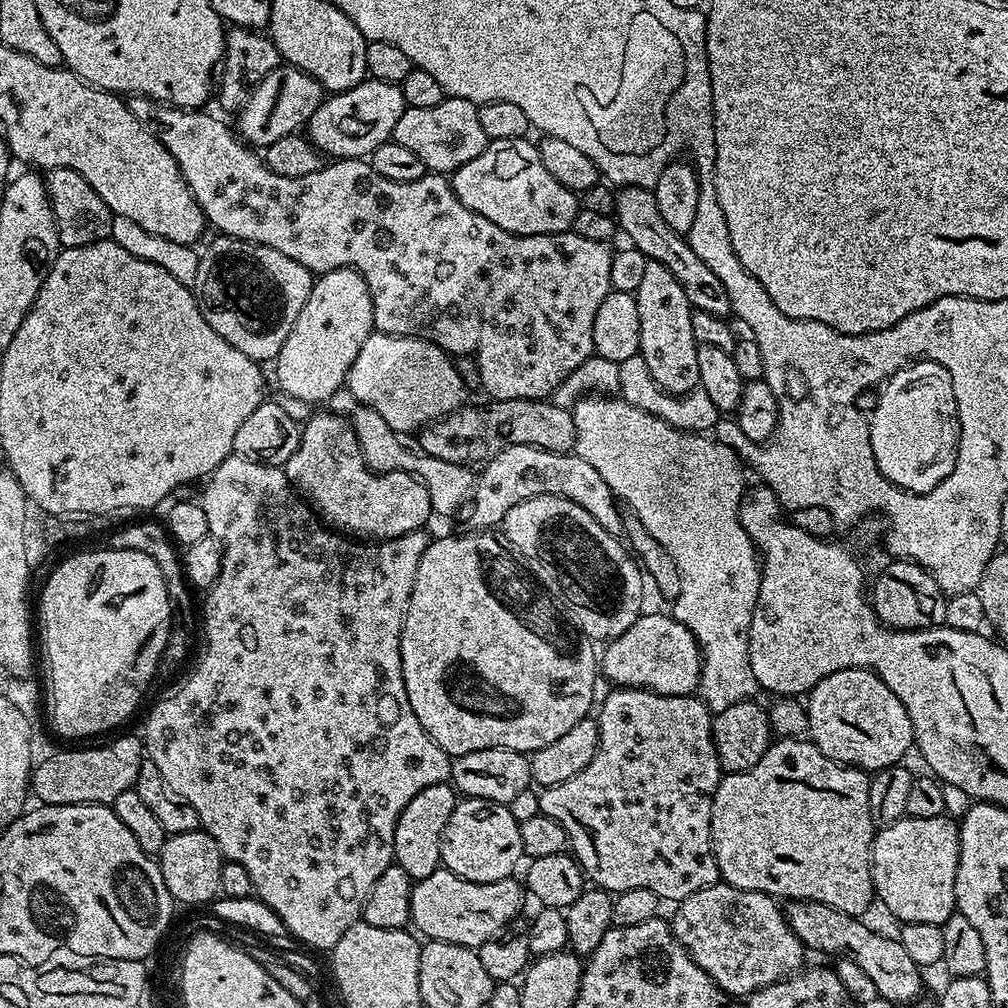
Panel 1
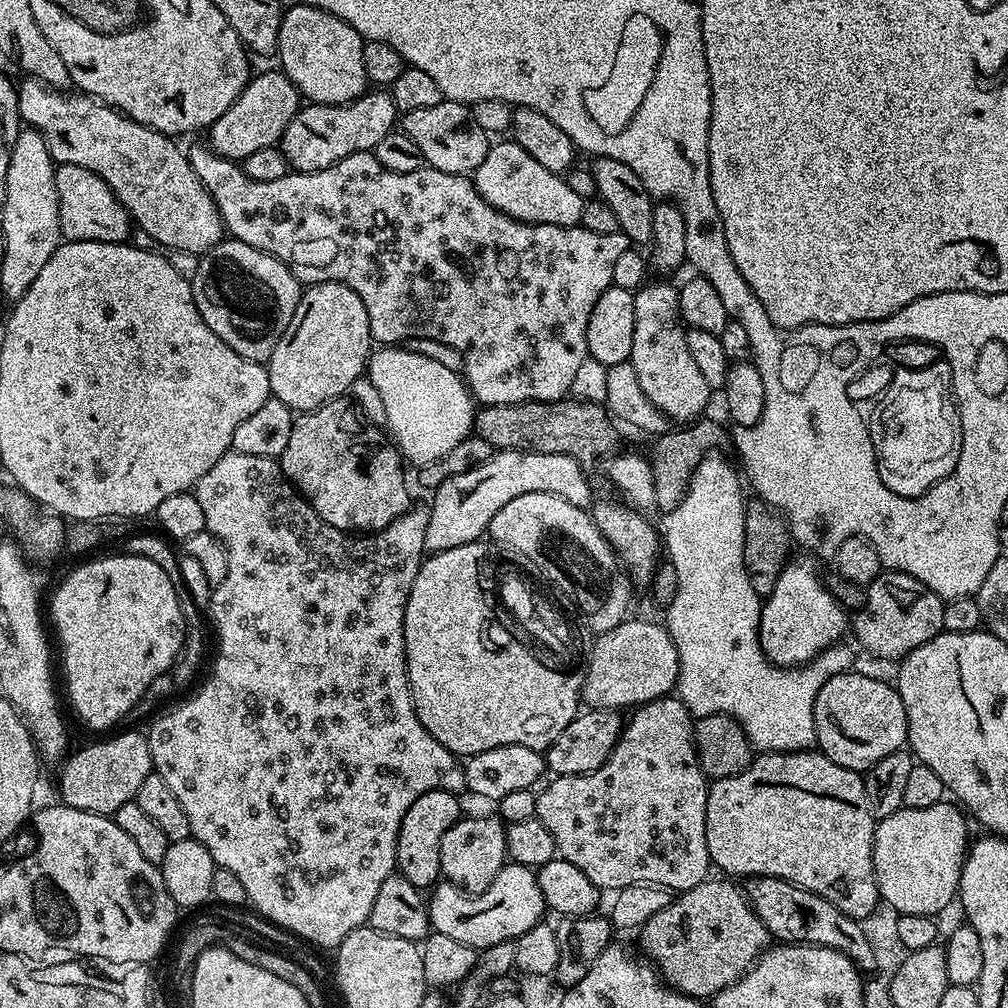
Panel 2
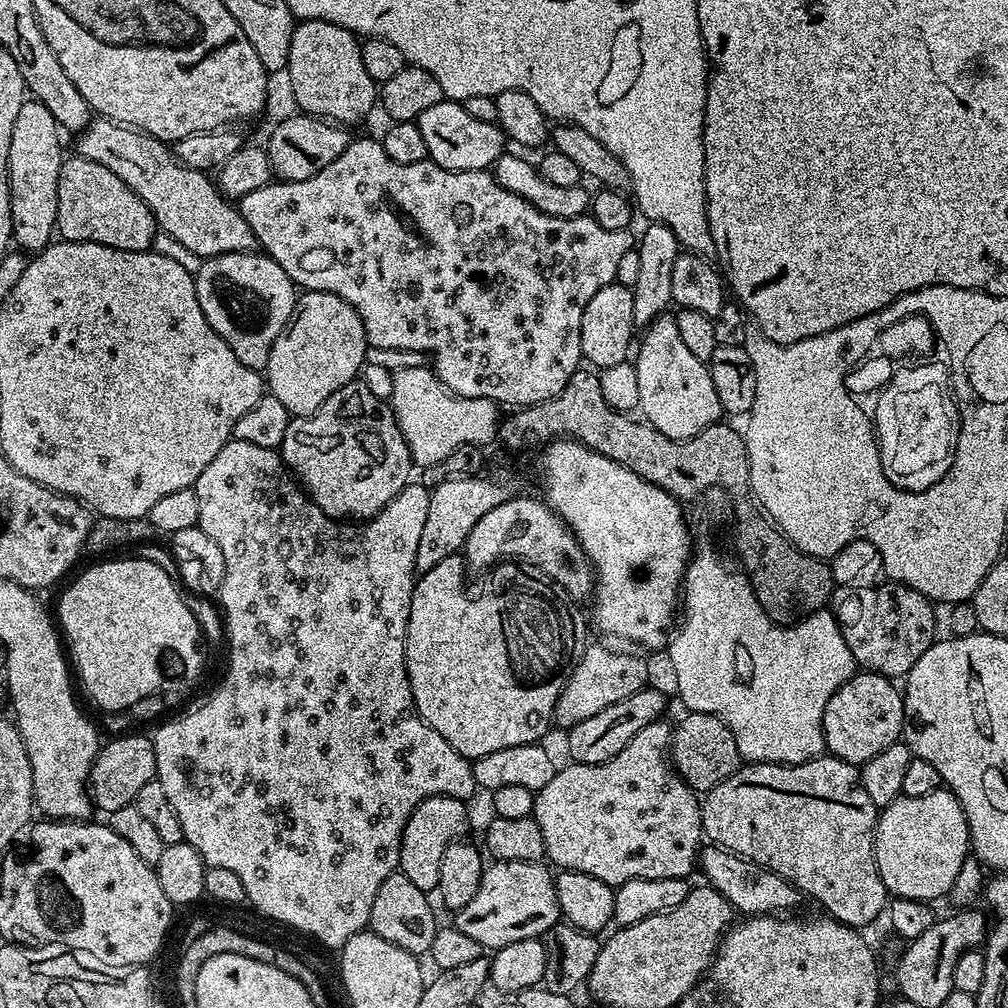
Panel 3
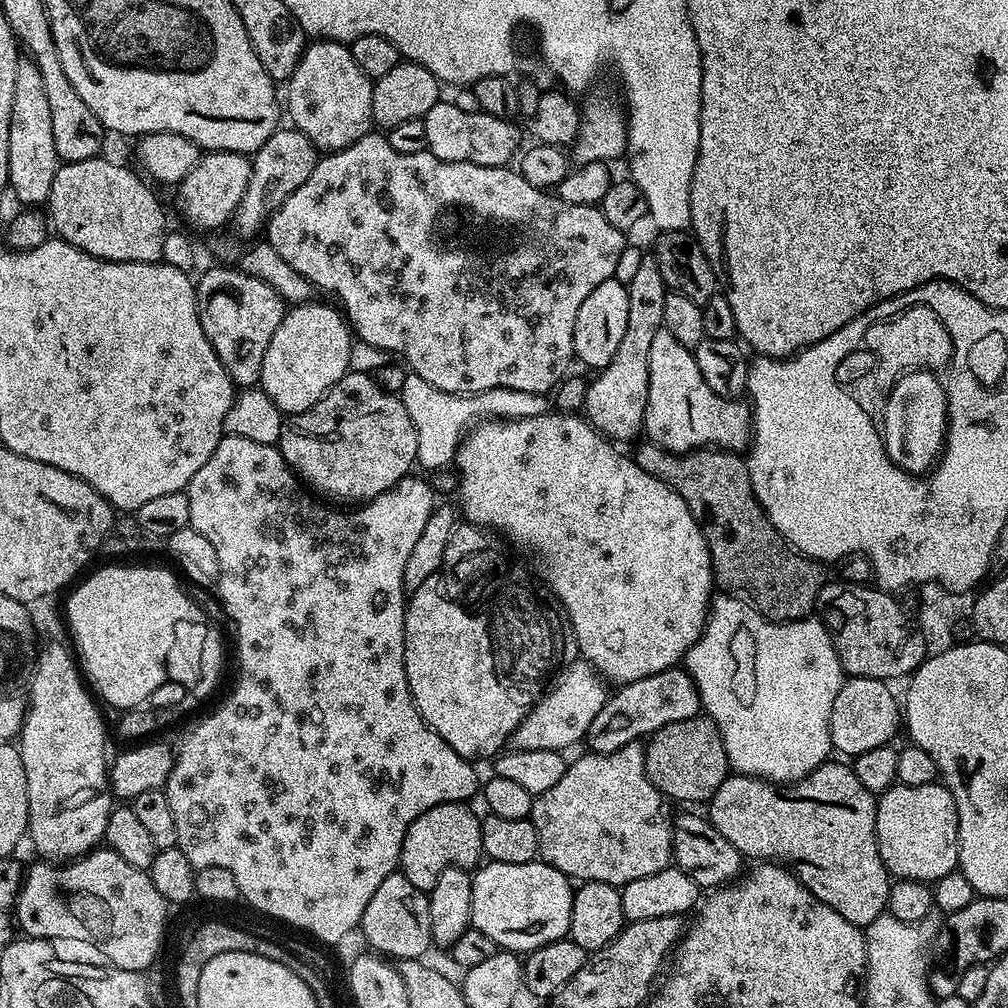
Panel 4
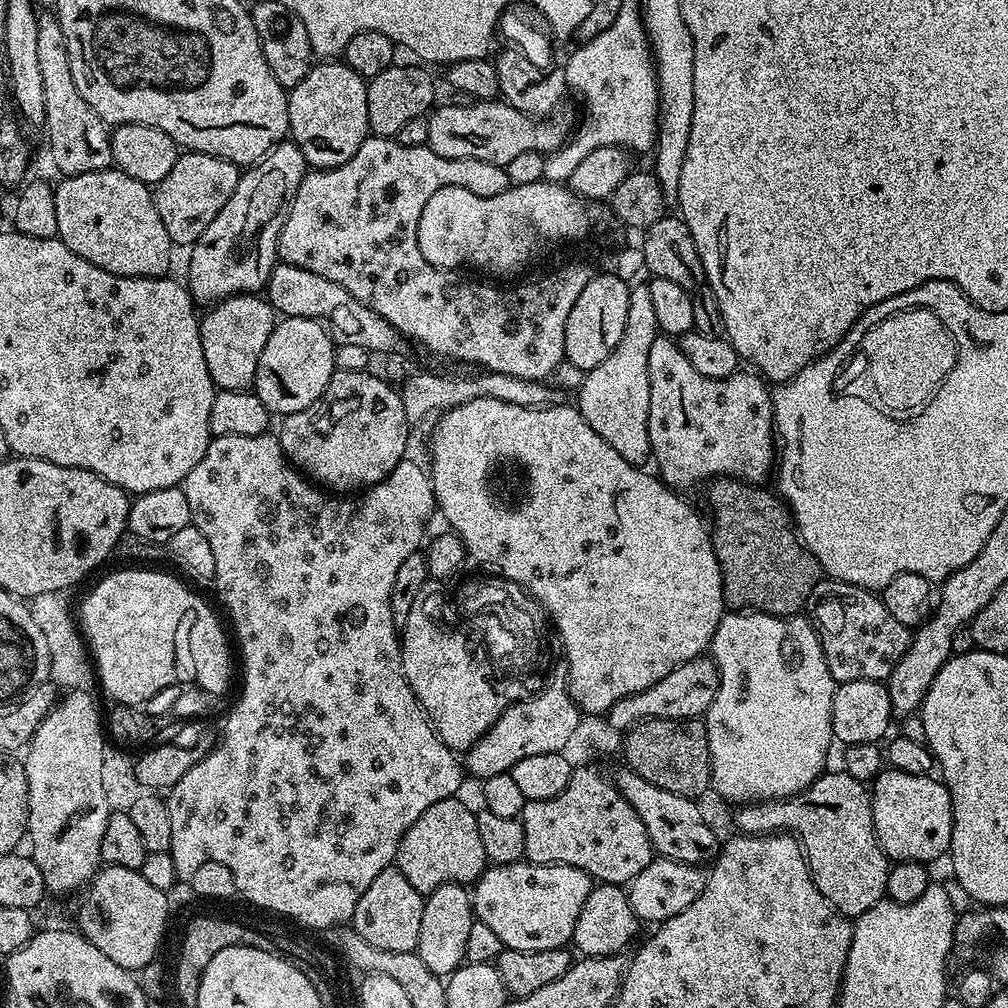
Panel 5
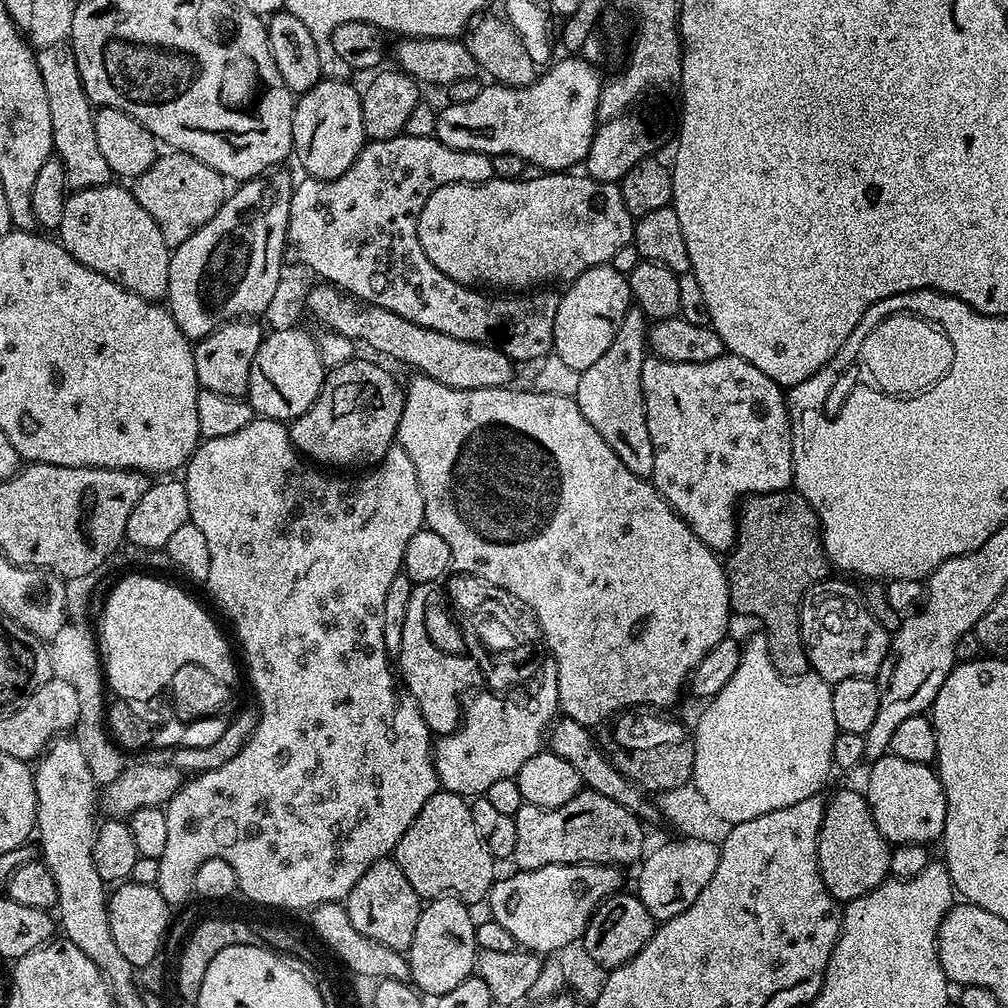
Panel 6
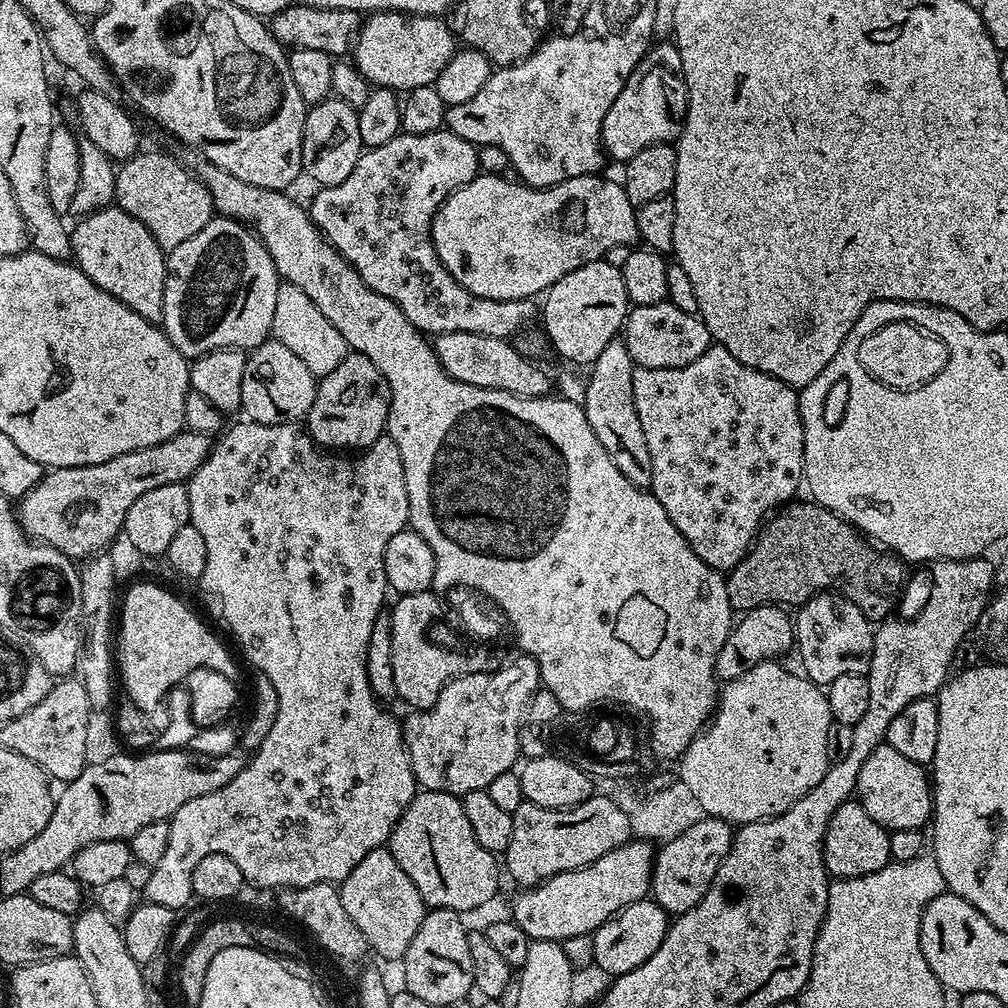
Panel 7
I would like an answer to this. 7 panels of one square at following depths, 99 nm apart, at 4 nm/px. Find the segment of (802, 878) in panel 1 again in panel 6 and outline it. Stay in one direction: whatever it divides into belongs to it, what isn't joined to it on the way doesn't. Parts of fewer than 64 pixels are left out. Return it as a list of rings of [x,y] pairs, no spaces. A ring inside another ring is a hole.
[[[840,792],[833,800],[827,801],[824,810],[824,821],[820,827],[818,842],[818,866],[826,890],[838,902],[847,902],[862,898],[889,879],[888,853],[890,845],[872,817],[865,793]]]

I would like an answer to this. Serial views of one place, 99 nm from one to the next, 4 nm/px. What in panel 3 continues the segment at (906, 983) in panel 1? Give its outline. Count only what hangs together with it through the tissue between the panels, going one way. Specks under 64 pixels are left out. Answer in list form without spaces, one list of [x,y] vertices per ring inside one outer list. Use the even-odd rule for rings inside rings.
[[[715,846],[701,847],[698,853],[698,864],[704,867],[707,887],[718,890],[722,898],[732,903],[737,913],[749,916],[771,916],[773,914],[788,914],[799,900],[802,900],[800,889],[795,888],[786,878],[774,874],[768,868],[753,864],[751,860],[744,860],[725,848]]]

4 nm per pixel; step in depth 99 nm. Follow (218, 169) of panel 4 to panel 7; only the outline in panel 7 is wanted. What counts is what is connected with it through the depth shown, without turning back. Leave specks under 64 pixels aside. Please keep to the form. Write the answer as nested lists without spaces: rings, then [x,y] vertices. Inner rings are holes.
[[[140,150],[124,160],[116,174],[115,203],[126,210],[126,214],[138,218],[138,222],[154,234],[154,242],[158,242],[165,253],[182,246],[186,238],[194,238],[202,226],[214,219],[210,190],[206,190],[199,176],[189,169],[188,172],[174,157],[164,152]]]

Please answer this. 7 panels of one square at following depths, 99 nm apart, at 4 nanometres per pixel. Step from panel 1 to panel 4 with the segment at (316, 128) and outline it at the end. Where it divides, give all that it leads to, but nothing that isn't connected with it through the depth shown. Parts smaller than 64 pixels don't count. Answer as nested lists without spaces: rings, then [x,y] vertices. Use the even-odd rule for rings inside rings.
[[[294,126],[284,127],[277,127],[274,135],[266,138],[263,146],[251,157],[250,186],[246,186],[246,194],[236,208],[234,217],[234,225],[241,232],[241,237],[252,236],[259,228],[261,231],[267,225],[269,216],[282,206],[282,202],[286,202],[286,198],[290,198],[290,194],[294,194],[294,190],[298,190],[298,186],[302,186],[302,182],[306,182],[306,178],[310,178],[316,165],[318,150],[310,138],[306,138],[306,134]]]

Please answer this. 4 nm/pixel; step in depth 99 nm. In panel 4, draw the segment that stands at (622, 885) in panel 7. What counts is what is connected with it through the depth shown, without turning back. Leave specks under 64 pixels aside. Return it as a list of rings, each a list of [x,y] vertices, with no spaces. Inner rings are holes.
[[[484,862],[472,872],[472,918],[471,927],[482,930],[486,938],[496,943],[497,949],[527,954],[535,948],[546,946],[568,936],[568,919],[572,909],[574,884],[554,866],[543,862],[530,864],[507,864],[506,862]]]

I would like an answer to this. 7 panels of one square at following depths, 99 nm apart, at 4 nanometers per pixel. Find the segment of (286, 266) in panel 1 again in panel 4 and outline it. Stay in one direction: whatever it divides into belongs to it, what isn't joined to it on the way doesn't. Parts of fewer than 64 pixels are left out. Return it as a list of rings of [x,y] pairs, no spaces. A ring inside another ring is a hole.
[[[236,266],[216,267],[220,268],[210,269],[196,284],[202,330],[206,330],[206,338],[210,338],[210,346],[214,346],[214,354],[218,354],[233,384],[241,389],[251,388],[260,383],[262,358],[266,358],[266,346],[270,346],[278,322],[282,322],[286,305],[269,284],[247,270],[239,272]]]

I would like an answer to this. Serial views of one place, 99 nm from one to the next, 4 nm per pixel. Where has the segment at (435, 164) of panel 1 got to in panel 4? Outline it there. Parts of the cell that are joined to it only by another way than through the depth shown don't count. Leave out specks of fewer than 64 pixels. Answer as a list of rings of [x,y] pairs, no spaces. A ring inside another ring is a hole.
[[[451,102],[435,104],[424,115],[423,121],[426,126],[427,151],[446,162],[474,162],[478,166],[499,168],[507,165],[512,155],[512,159],[517,155],[517,125],[513,121],[494,118],[482,111],[466,114]]]

